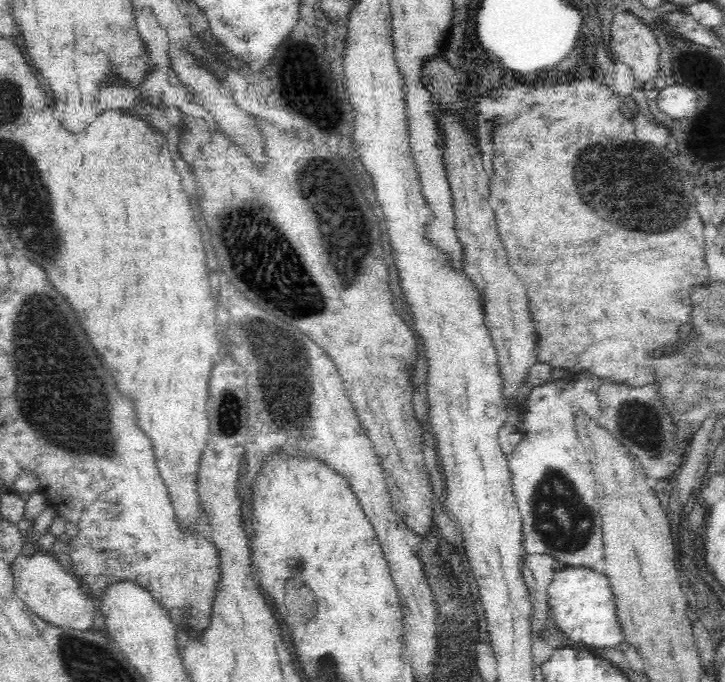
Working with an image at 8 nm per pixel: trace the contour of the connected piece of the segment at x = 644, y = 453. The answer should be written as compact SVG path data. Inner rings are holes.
M602 381L598 395L602 409L601 426L640 462L647 478L664 480L681 468L689 446L688 438L681 433L678 420L666 407L656 384L628 388L623 384Z

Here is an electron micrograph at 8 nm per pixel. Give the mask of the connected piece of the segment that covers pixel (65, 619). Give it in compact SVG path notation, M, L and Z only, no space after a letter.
M24 554L11 557L10 571L14 579L17 596L51 625L69 629L92 630L95 599L82 591L78 578L66 572L64 566L51 555Z

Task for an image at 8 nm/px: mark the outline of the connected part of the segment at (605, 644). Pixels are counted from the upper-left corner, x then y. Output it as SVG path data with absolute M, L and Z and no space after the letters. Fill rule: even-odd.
M564 566L552 575L546 591L550 617L569 644L589 650L621 647L623 632L616 614L615 598L604 572Z

